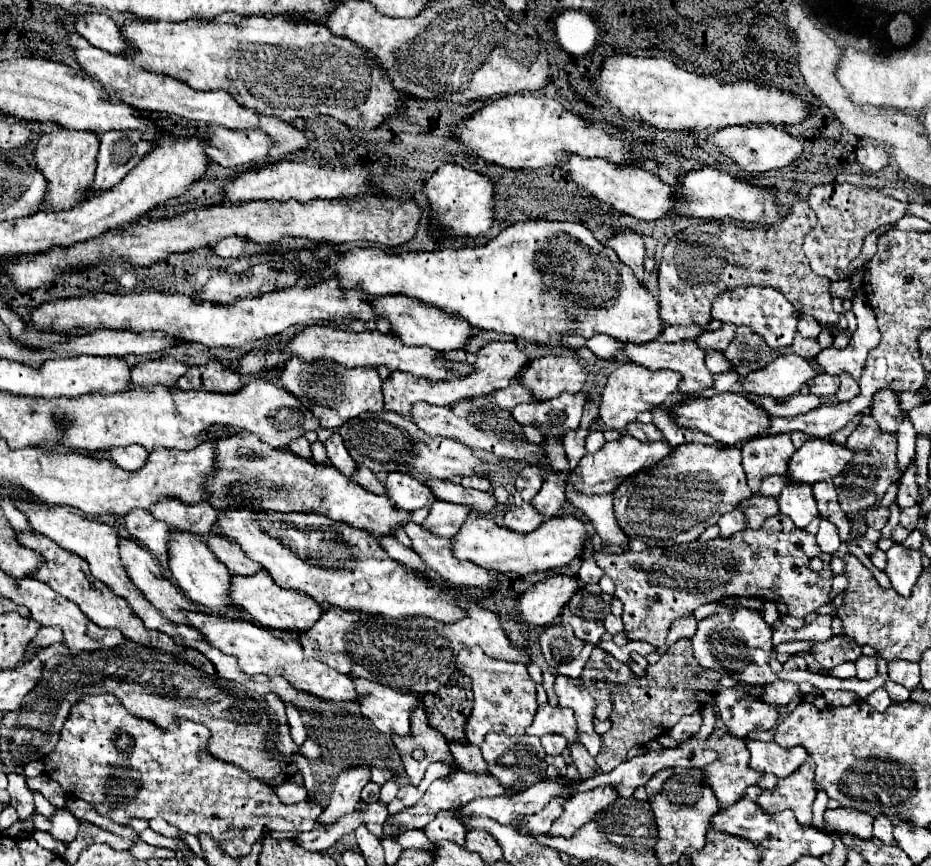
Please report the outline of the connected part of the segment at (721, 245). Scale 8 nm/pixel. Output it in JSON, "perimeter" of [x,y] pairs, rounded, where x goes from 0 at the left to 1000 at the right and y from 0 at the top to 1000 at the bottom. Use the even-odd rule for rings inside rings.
{"perimeter":[[[855,231],[855,233],[849,233],[846,240],[838,240],[838,252],[831,261],[825,261],[825,266],[821,268],[806,268],[801,273],[801,268],[786,268],[786,266],[763,266],[763,259],[756,256],[756,259],[745,259],[745,261],[739,261],[737,266],[728,268],[726,273],[722,273],[722,277],[715,282],[715,293],[711,293],[711,309],[707,312],[707,326],[709,326],[709,349],[711,349],[711,370],[713,374],[730,374],[730,376],[750,376],[754,381],[760,379],[760,374],[765,372],[765,346],[769,346],[769,342],[773,342],[773,337],[780,337],[782,333],[793,333],[793,330],[818,330],[818,333],[831,333],[836,337],[840,337],[844,342],[846,349],[851,349],[851,353],[859,360],[859,363],[870,363],[879,370],[879,374],[887,381],[892,381],[894,386],[902,386],[902,383],[909,383],[913,388],[911,381],[900,381],[896,379],[896,374],[900,372],[900,363],[894,358],[894,342],[889,339],[889,323],[883,321],[883,319],[876,319],[872,312],[870,312],[870,305],[868,305],[868,298],[864,296],[861,291],[861,279],[864,279],[864,273],[866,268],[874,261],[874,247],[868,238],[866,231]]]}

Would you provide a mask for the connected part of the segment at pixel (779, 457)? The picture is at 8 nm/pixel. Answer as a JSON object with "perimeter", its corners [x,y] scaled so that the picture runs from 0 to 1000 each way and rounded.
{"perimeter":[[[849,501],[821,503],[821,508],[803,508],[797,515],[797,538],[803,550],[808,570],[814,570],[816,554],[827,547],[844,547],[846,531],[855,522]]]}

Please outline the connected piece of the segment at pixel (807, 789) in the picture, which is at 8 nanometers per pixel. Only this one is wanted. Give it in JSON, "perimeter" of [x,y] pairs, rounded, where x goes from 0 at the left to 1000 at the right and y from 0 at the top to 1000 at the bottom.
{"perimeter":[[[868,875],[859,889],[855,889],[851,896],[836,901],[836,908],[831,912],[821,912],[821,917],[814,921],[814,931],[825,938],[838,938],[842,933],[849,933],[859,952],[866,956],[872,954],[872,926],[876,921],[876,908],[874,908],[874,878]]]}

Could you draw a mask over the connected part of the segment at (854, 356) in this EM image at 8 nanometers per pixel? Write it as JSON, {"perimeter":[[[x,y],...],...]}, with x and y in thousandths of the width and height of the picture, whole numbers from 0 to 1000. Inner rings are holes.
{"perimeter":[[[926,339],[915,344],[915,360],[919,363],[922,379],[917,381],[913,397],[907,404],[885,402],[874,416],[889,432],[902,432],[909,427],[915,432],[917,439],[924,439],[932,406],[939,404],[941,397],[945,395],[945,383],[941,376],[937,353],[928,346]]]}

